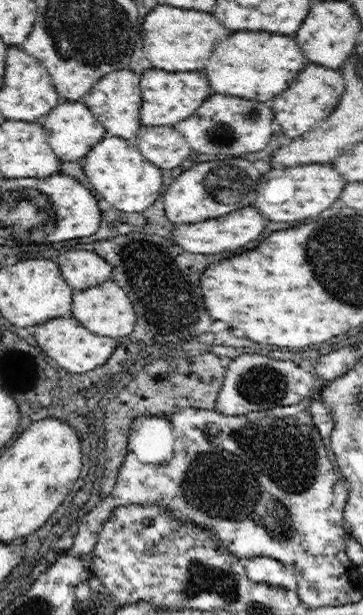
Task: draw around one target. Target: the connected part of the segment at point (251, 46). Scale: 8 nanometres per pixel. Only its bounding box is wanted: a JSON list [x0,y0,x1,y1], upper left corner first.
[205,31,305,101]

